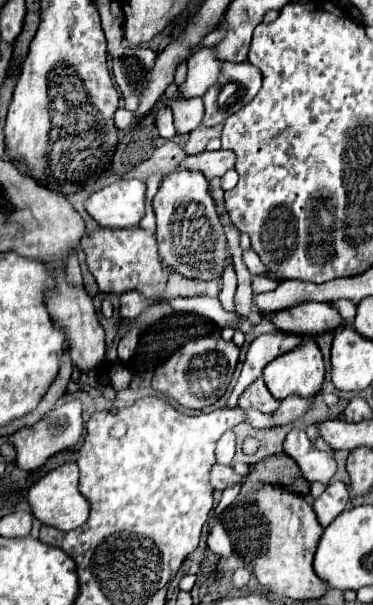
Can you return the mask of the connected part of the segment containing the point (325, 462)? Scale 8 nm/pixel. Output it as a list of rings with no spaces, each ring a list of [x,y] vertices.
[[[292,428],[284,440],[284,454],[288,454],[298,466],[308,482],[328,484],[336,472],[336,462],[332,454],[318,450],[306,436],[304,430]]]

